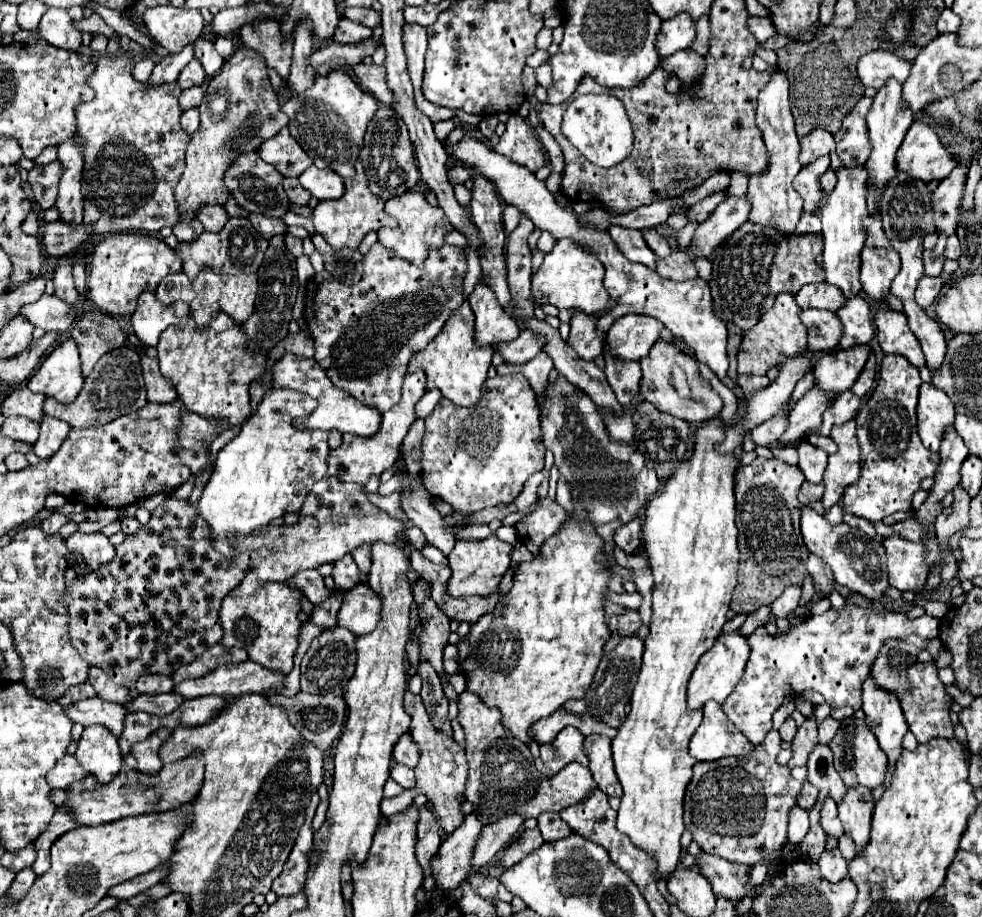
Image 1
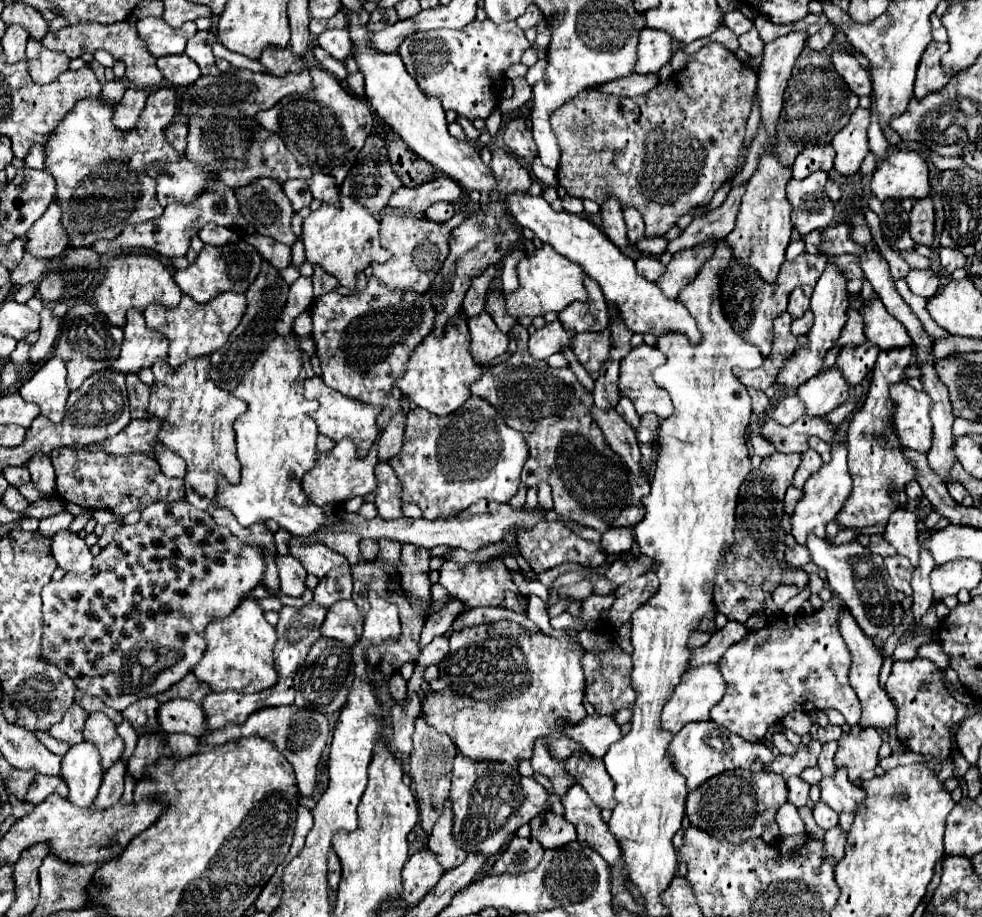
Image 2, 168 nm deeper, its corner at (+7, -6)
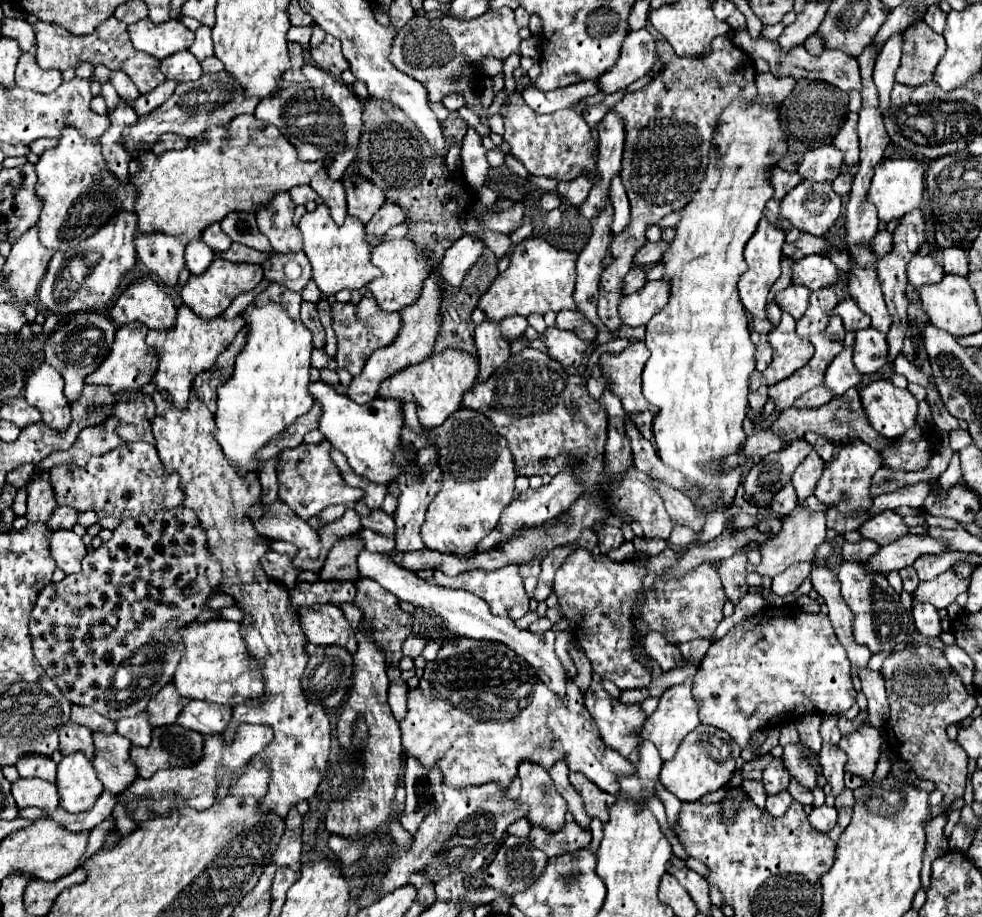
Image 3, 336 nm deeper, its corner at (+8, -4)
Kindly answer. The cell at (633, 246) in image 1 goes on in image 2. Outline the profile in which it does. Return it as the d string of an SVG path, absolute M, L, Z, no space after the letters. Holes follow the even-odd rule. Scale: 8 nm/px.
M609 200L605 206L601 206L601 228L621 252L631 254L631 244L627 238L623 212L615 200Z

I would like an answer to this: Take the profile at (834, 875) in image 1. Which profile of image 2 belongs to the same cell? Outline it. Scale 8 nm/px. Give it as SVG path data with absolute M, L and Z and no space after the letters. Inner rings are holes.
M835 826L833 830L829 830L829 832L825 832L825 852L831 856L831 858L835 858L835 864L841 860L841 856L843 856L843 846L845 846L845 832L839 828L839 826Z

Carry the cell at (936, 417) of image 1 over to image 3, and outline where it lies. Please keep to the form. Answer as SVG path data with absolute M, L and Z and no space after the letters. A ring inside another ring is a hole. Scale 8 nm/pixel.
M876 380L858 390L868 422L878 434L894 440L908 428L916 426L916 398L902 388L892 386L890 380Z

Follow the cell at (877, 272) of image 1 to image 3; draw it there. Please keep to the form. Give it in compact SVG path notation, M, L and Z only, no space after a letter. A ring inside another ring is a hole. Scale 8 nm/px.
M818 254L802 258L792 266L792 284L808 286L810 290L820 290L834 286L838 282L836 266Z

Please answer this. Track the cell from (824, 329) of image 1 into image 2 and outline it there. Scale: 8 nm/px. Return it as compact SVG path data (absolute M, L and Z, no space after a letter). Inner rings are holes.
M809 310L809 312L805 312L801 318L793 320L791 330L793 330L793 334L807 334L807 332L811 330L811 326L813 326L813 312Z

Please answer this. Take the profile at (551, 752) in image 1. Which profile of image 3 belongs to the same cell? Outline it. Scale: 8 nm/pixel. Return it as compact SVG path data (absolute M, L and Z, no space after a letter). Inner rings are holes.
M522 762L518 776L522 782L518 802L528 806L526 820L534 826L544 826L548 832L560 830L560 826L564 826L564 814L568 808L564 798L552 786L550 774L534 762Z

